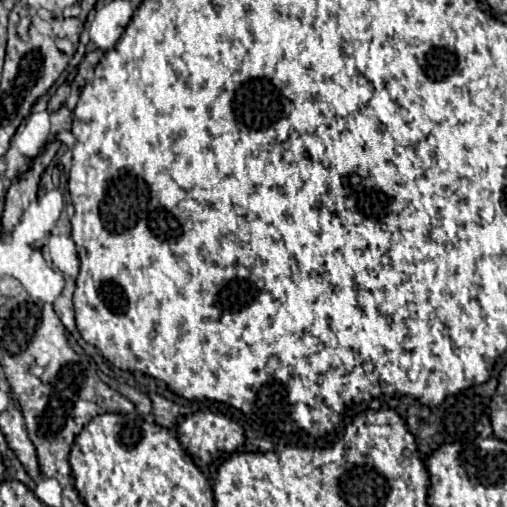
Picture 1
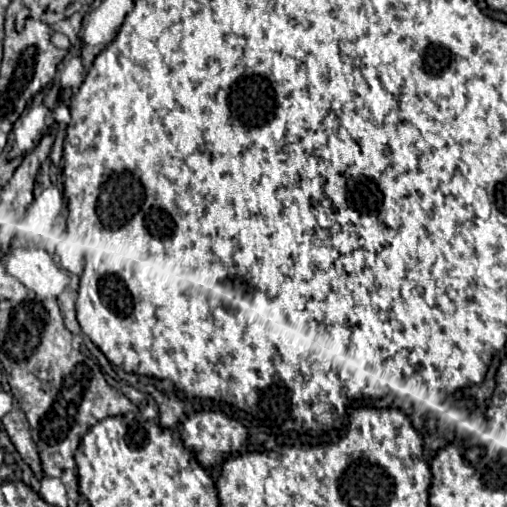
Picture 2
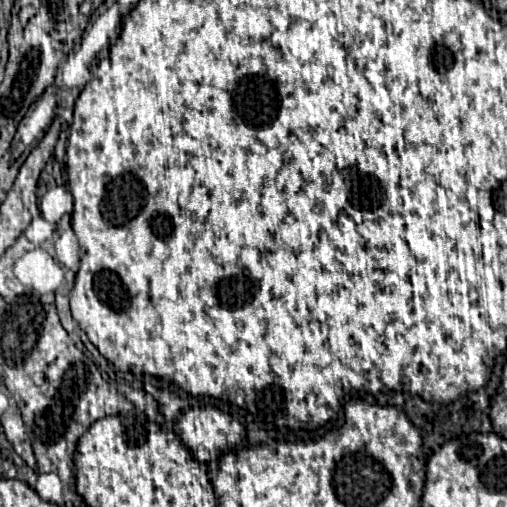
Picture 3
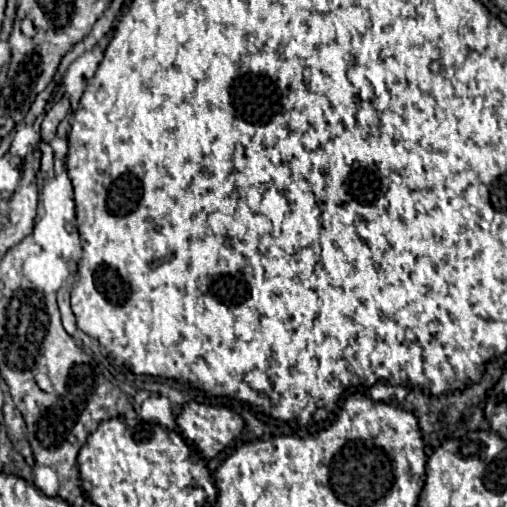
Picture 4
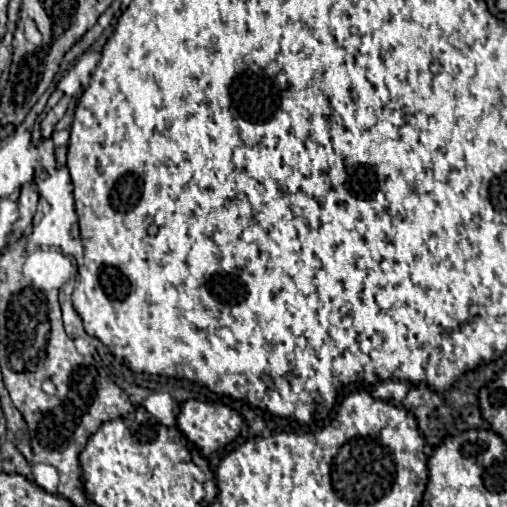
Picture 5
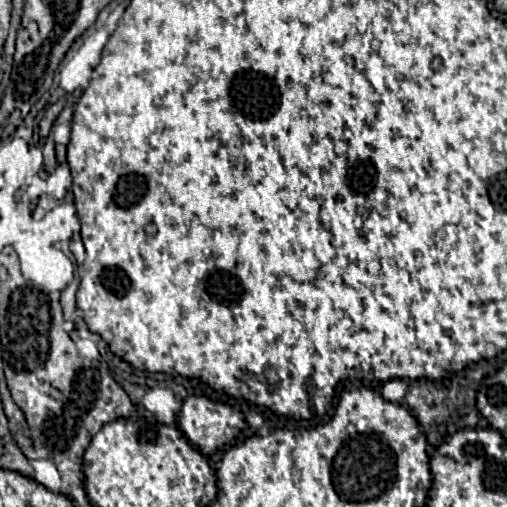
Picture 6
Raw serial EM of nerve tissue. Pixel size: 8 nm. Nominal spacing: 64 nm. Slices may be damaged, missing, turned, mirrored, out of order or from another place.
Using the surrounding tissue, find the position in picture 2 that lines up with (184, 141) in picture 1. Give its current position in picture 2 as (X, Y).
(180, 139)

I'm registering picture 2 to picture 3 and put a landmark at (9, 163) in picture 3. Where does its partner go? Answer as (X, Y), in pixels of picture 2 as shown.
(5, 161)

